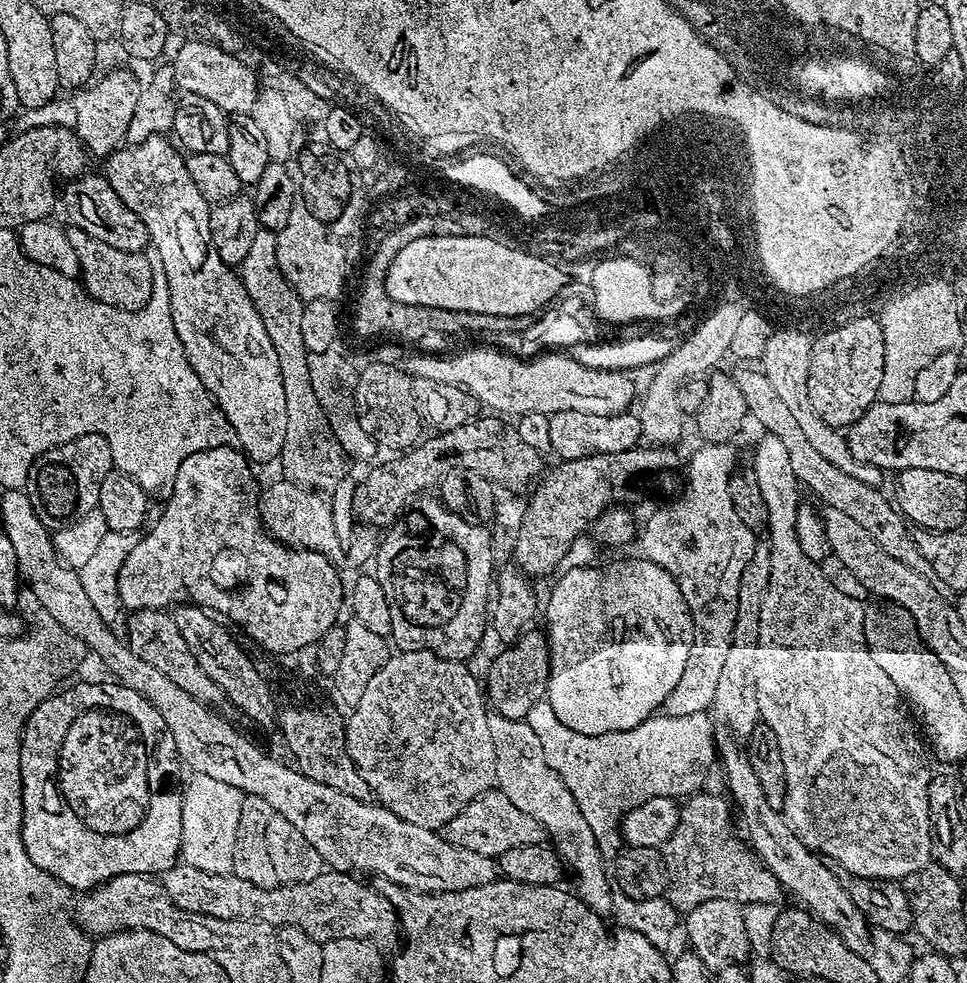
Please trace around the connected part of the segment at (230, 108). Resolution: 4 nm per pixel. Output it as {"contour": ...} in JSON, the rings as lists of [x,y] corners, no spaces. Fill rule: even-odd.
{"contour":[[[184,40],[180,45],[181,48],[174,52],[170,70],[176,74],[176,84],[181,93],[206,98],[206,102],[214,102],[214,106],[236,118],[247,117],[256,109],[262,85],[255,71],[218,46],[194,40]]]}

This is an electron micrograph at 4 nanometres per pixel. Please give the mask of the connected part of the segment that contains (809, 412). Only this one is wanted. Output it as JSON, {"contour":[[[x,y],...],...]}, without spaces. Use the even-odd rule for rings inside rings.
{"contour":[[[781,331],[771,337],[766,354],[762,358],[762,371],[774,382],[774,390],[782,397],[782,402],[794,410],[794,418],[798,418],[798,426],[806,434],[810,441],[810,446],[830,462],[842,474],[850,474],[850,478],[858,478],[858,482],[880,486],[886,480],[885,473],[880,469],[864,464],[848,449],[848,441],[845,433],[839,428],[831,428],[814,410],[810,402],[810,386],[808,385],[808,375],[810,374],[810,364],[812,362],[812,342],[813,337],[806,333]],[[782,333],[782,334],[781,334]]]}

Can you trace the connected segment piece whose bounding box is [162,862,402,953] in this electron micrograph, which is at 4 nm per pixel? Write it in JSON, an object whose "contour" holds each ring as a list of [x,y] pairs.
{"contour":[[[180,862],[163,873],[162,883],[170,902],[178,910],[202,914],[206,918],[237,920],[263,924],[273,930],[297,928],[305,936],[321,942],[336,939],[358,939],[385,953],[395,953],[402,944],[400,918],[383,891],[359,884],[355,875],[325,870],[310,882],[280,884],[274,888],[254,886],[235,874],[206,874],[194,866]]]}

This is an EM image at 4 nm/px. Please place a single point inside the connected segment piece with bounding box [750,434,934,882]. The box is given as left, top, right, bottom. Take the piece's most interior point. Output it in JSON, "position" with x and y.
{"position":[859,785]}

